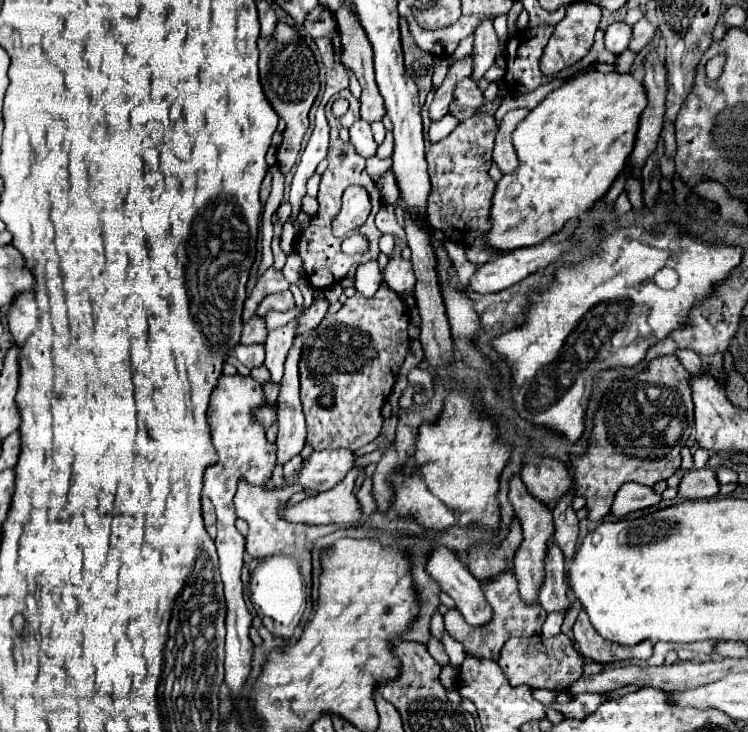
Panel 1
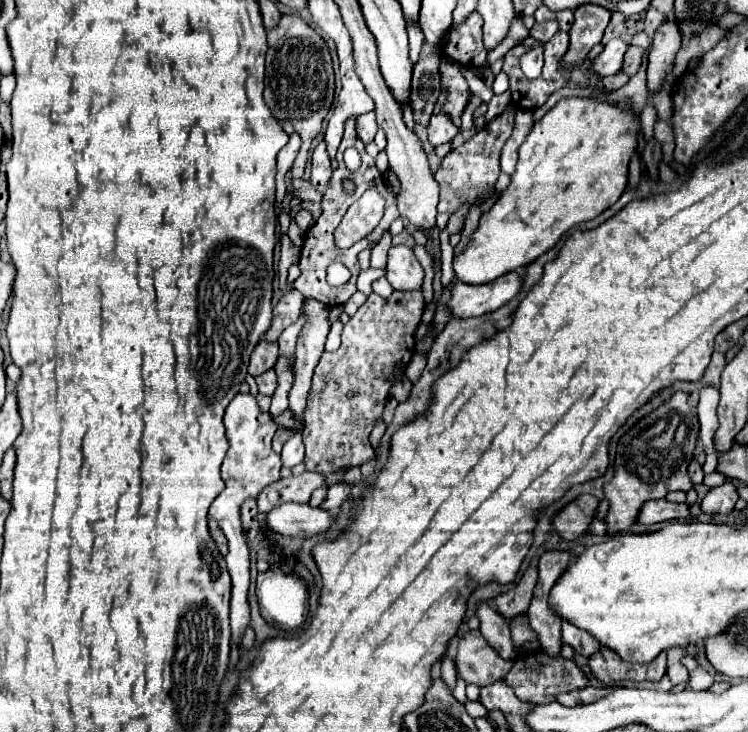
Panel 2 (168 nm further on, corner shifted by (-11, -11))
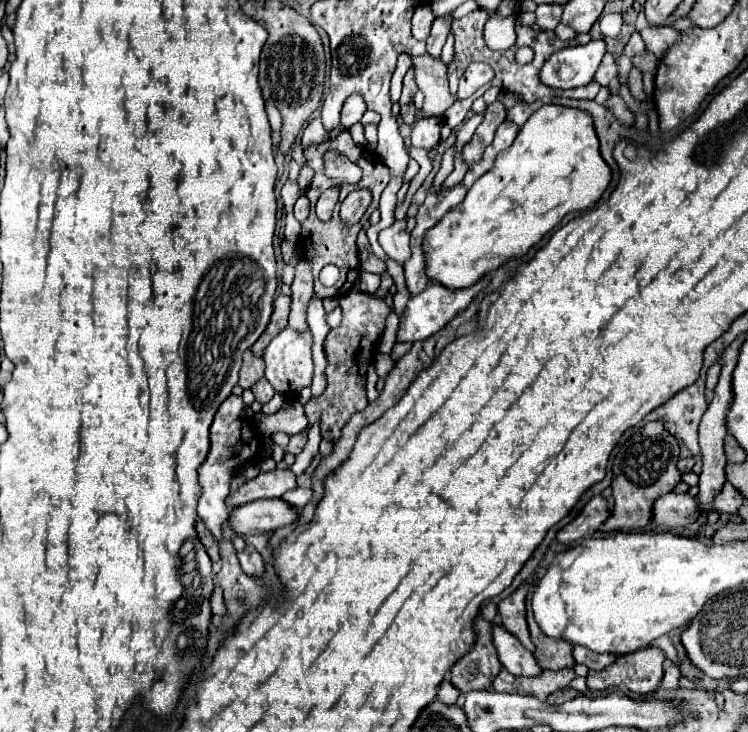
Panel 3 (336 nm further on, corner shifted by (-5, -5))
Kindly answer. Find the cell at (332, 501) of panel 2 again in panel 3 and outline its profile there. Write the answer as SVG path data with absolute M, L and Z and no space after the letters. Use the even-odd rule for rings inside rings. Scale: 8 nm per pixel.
M295 487L293 491L287 491L281 495L281 499L293 507L303 507L309 499L311 499L311 489L301 489L301 487Z

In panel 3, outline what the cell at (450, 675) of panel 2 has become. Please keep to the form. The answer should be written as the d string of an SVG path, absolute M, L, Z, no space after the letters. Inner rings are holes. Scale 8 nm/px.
M445 679L445 681L441 683L441 687L439 687L437 699L439 699L443 705L453 705L453 703L457 701L457 697L459 697L459 691L453 689L453 685Z

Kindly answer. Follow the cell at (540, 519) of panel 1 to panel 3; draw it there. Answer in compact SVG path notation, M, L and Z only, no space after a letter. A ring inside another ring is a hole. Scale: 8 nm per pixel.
M527 609L527 623L529 623L529 631L531 631L531 641L535 643L535 659L541 665L541 669L551 669L551 671L559 671L559 669L573 669L575 667L575 659L573 659L573 645L569 645L567 641L549 641L539 625L533 619L531 609Z

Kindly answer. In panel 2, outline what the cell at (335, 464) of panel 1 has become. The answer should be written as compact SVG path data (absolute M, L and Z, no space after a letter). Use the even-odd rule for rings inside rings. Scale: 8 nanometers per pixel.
M305 471L301 475L283 477L277 483L267 485L259 495L259 513L269 513L283 503L309 503L311 493L319 487L327 487L325 475Z

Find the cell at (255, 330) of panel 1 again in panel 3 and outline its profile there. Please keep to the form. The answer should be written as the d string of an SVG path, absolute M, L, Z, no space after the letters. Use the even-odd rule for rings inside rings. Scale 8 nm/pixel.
M251 351L245 353L245 357L243 357L243 367L241 367L241 371L239 371L239 381L237 381L237 385L239 385L241 389L251 389L251 387L263 377L263 367L265 367L265 363L263 363L261 357L255 357Z

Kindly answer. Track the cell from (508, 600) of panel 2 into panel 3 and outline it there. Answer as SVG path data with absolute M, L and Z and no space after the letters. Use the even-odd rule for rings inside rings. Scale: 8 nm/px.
M523 583L511 597L503 599L499 603L499 615L501 615L501 625L513 633L521 645L529 651L535 651L535 645L531 643L527 621L525 621L525 597L527 597L529 585Z

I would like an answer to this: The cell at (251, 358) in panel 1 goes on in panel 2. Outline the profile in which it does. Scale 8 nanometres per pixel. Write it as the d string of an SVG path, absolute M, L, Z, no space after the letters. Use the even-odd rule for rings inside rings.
M273 369L261 373L259 377L255 377L255 381L259 385L259 393L263 393L263 395L273 395L273 391L277 389L277 377L275 377Z

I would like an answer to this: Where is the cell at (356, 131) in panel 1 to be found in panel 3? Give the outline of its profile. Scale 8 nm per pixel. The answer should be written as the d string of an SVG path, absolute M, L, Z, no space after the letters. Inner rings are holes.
M355 93L355 95L347 97L345 103L343 103L343 109L341 109L341 125L349 129L357 121L361 121L365 109L367 109L367 105L365 105L365 101L363 101L361 95Z

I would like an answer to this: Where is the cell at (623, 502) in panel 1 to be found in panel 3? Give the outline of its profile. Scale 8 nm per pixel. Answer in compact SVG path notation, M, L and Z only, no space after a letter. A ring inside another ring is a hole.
M667 493L655 501L653 521L659 523L663 529L675 529L691 525L693 521L697 521L699 513L701 509L691 495Z

